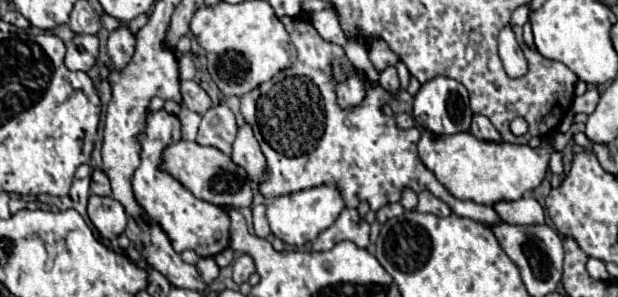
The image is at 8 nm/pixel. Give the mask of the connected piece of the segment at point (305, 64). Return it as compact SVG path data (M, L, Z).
M305 18L293 20L289 36L297 46L297 62L241 96L241 114L245 122L251 124L267 158L269 180L259 184L267 200L321 184L333 184L347 208L357 208L359 202L367 202L371 210L377 212L385 204L401 202L403 190L411 188L415 194L431 190L431 194L441 198L457 216L487 226L501 222L495 208L451 196L419 162L417 142L421 132L417 128L403 130L393 116L383 114L381 106L389 102L389 96L381 86L375 88L367 84L367 96L357 110L341 110L337 106L333 80L343 78L353 68L341 46L325 42Z

